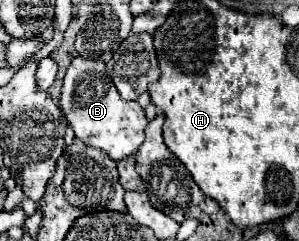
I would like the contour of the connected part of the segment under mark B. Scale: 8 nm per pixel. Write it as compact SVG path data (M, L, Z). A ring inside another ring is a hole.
M78 56L70 62L64 76L60 106L76 138L88 146L104 150L112 160L130 156L144 142L144 128L148 120L142 106L136 100L126 102L120 98L114 82L106 74L106 66L102 60L88 60Z

